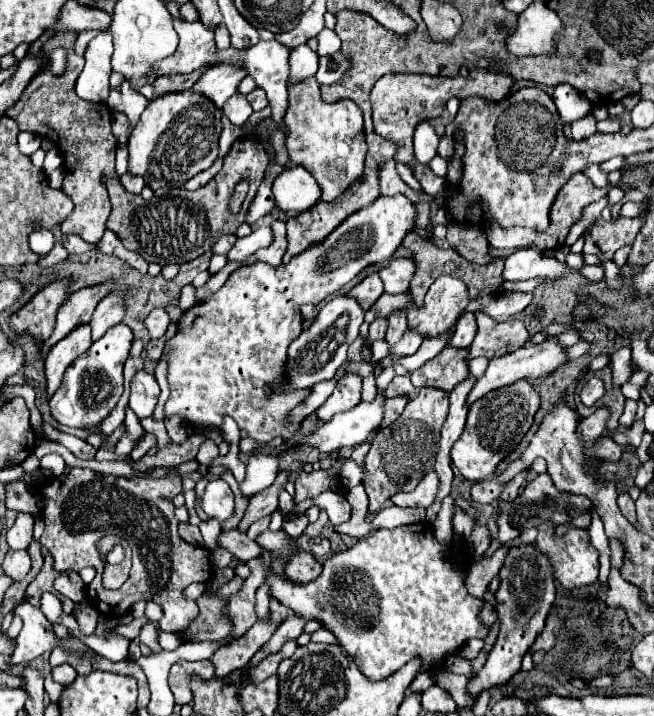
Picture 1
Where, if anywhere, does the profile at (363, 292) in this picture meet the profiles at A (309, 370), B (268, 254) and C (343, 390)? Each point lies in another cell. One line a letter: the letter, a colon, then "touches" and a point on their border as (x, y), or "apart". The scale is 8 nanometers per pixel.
A: touches (358, 302)
B: apart
C: apart

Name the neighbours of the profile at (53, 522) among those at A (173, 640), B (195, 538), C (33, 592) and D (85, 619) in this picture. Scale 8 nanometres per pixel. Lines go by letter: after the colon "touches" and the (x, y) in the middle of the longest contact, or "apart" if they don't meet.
A: touches (169, 631)
B: touches (185, 540)
C: touches (54, 565)
D: touches (95, 608)

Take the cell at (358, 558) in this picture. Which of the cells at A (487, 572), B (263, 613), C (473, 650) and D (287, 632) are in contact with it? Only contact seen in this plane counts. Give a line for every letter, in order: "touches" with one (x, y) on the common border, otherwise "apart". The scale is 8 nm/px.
A: touches (466, 587)
B: touches (269, 587)
C: touches (468, 640)
D: touches (300, 616)

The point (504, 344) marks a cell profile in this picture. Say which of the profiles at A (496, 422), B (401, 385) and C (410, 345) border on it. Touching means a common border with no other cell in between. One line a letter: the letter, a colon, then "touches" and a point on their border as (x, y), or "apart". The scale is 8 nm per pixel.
A: apart
B: apart
C: apart

